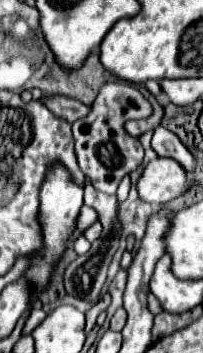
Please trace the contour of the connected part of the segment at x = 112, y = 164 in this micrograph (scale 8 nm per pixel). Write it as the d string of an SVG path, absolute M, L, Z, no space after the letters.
M112 83L104 85L92 103L92 111L72 123L72 133L76 141L76 159L84 175L92 179L92 185L98 191L114 195L122 177L130 175L144 159L144 147L140 145L138 137L128 135L124 131L124 123L132 119L146 119L152 115L152 105L144 99L144 95L128 83Z

